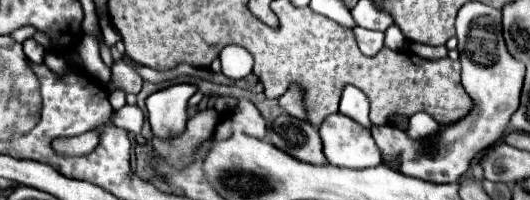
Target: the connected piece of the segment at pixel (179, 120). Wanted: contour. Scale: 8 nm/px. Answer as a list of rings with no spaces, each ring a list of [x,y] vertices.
[[[173,84],[147,98],[149,122],[155,136],[173,138],[185,130],[189,120],[187,102],[195,92],[195,84]]]

